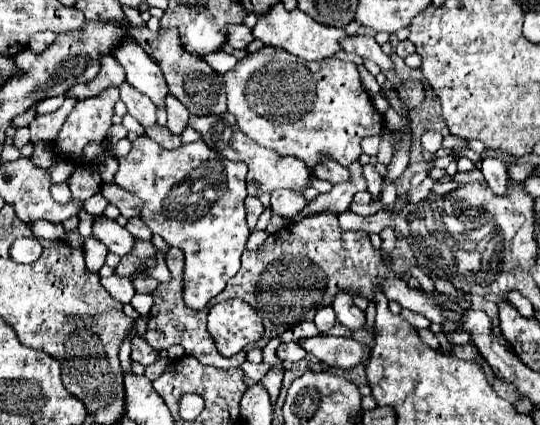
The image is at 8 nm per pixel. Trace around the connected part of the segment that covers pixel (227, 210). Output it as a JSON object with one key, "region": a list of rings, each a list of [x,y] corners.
{"region":[[[137,137],[131,153],[119,161],[115,183],[143,201],[141,209],[143,223],[151,229],[151,233],[161,235],[169,243],[169,247],[179,247],[185,253],[183,299],[195,311],[205,309],[205,305],[215,295],[219,295],[225,289],[227,281],[239,271],[241,253],[251,235],[245,221],[247,215],[245,177],[247,177],[245,163],[233,163],[229,159],[223,159],[223,155],[211,151],[203,141],[181,145],[175,151],[167,151],[149,137]]]}

